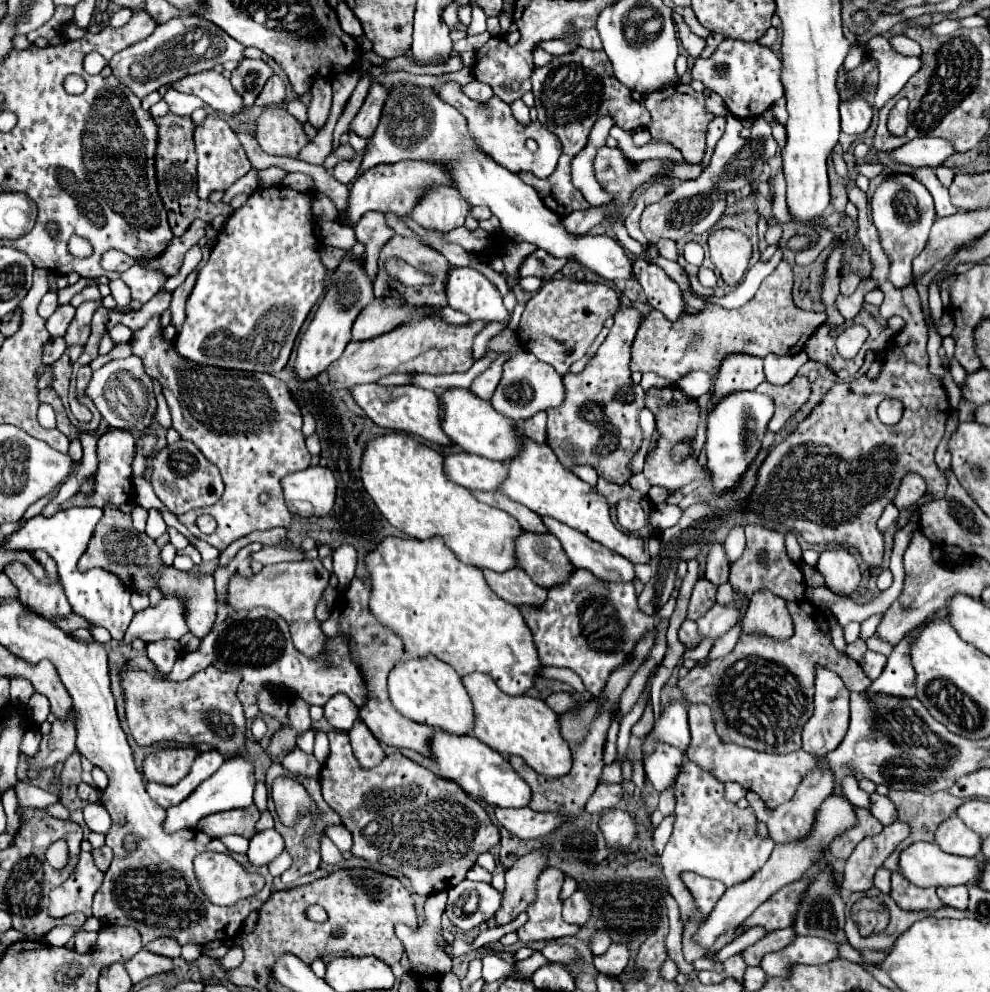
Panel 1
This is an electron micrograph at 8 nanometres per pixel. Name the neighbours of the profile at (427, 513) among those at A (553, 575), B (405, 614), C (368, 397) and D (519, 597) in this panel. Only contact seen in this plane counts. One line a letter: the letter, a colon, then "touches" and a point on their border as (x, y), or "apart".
A: touches (514, 546)
B: touches (447, 546)
C: touches (406, 432)
D: touches (501, 571)

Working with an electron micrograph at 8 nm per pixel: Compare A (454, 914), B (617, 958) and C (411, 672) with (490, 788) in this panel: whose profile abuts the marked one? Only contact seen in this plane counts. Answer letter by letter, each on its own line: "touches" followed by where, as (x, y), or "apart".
A: apart
B: apart
C: touches (448, 732)

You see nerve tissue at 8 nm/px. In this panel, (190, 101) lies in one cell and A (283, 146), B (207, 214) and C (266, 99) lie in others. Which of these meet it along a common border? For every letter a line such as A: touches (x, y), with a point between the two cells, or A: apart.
A: apart
B: touches (178, 114)
C: apart

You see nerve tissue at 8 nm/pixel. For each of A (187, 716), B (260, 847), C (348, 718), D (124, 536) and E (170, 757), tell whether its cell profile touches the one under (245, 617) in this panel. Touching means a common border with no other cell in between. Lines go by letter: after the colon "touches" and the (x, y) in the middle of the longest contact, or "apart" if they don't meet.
A: touches (194, 674)
B: apart
C: touches (347, 696)
D: touches (216, 607)
E: apart

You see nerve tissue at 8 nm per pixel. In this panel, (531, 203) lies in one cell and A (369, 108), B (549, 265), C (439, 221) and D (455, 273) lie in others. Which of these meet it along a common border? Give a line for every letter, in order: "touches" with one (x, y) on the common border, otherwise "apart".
A: touches (381, 114)
B: touches (552, 254)
C: touches (460, 195)
D: apart

